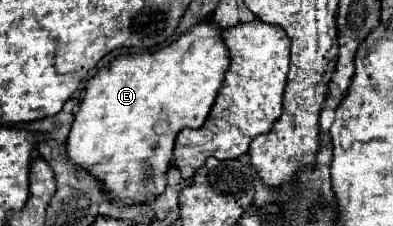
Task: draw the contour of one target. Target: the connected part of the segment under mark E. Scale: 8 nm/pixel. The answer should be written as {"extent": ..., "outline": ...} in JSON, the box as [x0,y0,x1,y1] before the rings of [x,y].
{"extent":[67,21,229,207],"outline":[[[203,21],[199,25],[195,25],[193,29],[189,29],[187,33],[183,33],[175,43],[171,43],[169,47],[157,51],[157,53],[143,53],[143,55],[123,55],[123,57],[117,57],[113,59],[107,67],[99,69],[95,73],[95,77],[91,81],[87,81],[87,87],[85,87],[85,97],[81,99],[81,105],[79,105],[79,113],[75,115],[75,121],[73,121],[73,127],[71,127],[71,133],[69,133],[69,139],[67,139],[67,155],[69,155],[69,161],[73,165],[79,165],[83,167],[85,171],[89,171],[89,175],[93,175],[101,185],[103,185],[103,191],[107,193],[107,199],[111,203],[117,203],[121,207],[129,207],[129,205],[141,205],[141,203],[147,203],[149,197],[157,197],[161,195],[161,191],[165,191],[165,173],[169,171],[169,167],[173,165],[173,143],[175,143],[175,137],[181,129],[185,127],[191,127],[191,129],[199,129],[213,103],[215,103],[215,97],[217,97],[217,91],[221,89],[223,85],[223,75],[229,67],[229,51],[225,47],[225,43],[221,41],[221,31],[217,27],[213,27],[211,21]]]}

